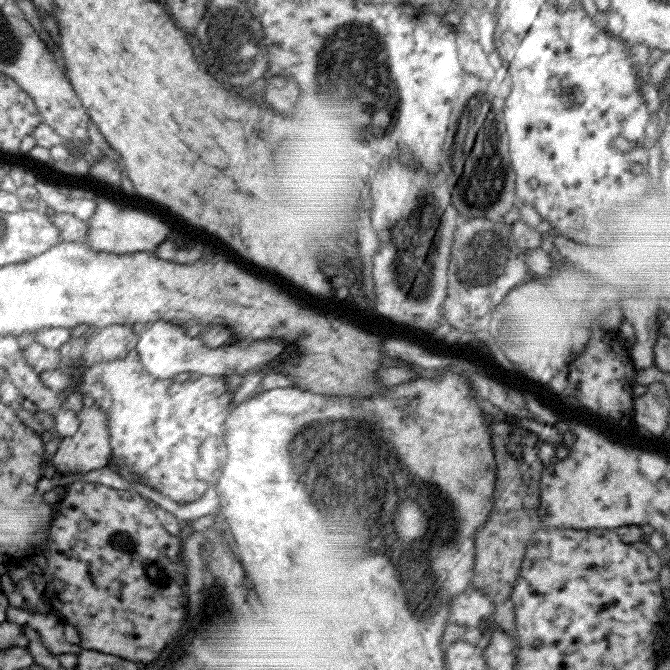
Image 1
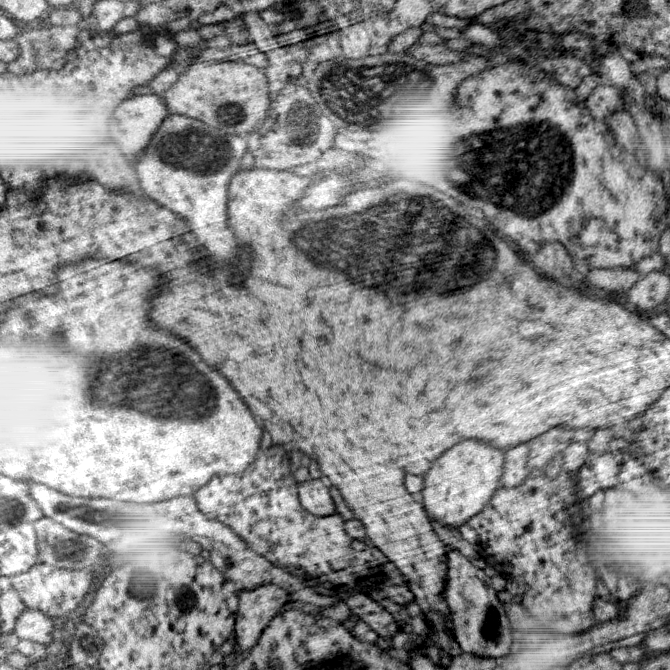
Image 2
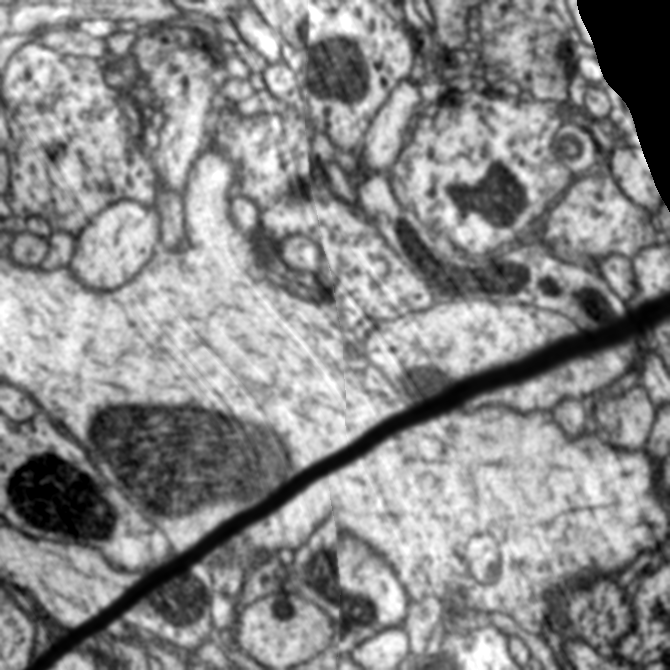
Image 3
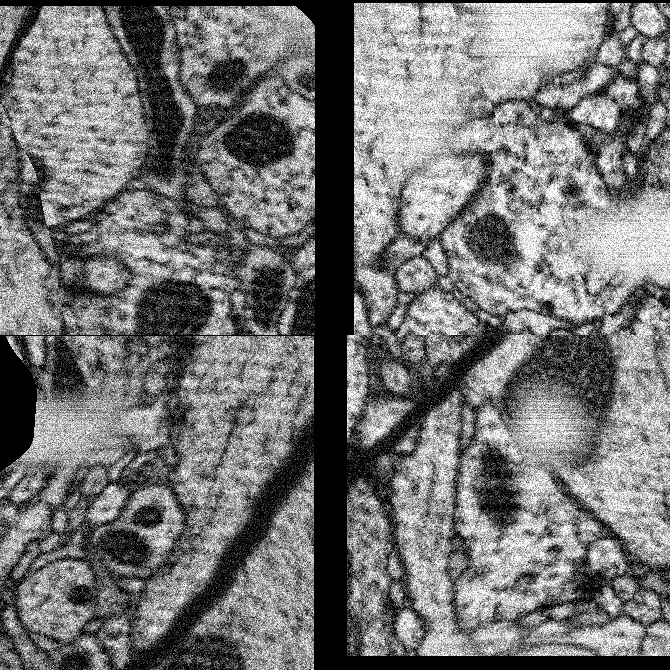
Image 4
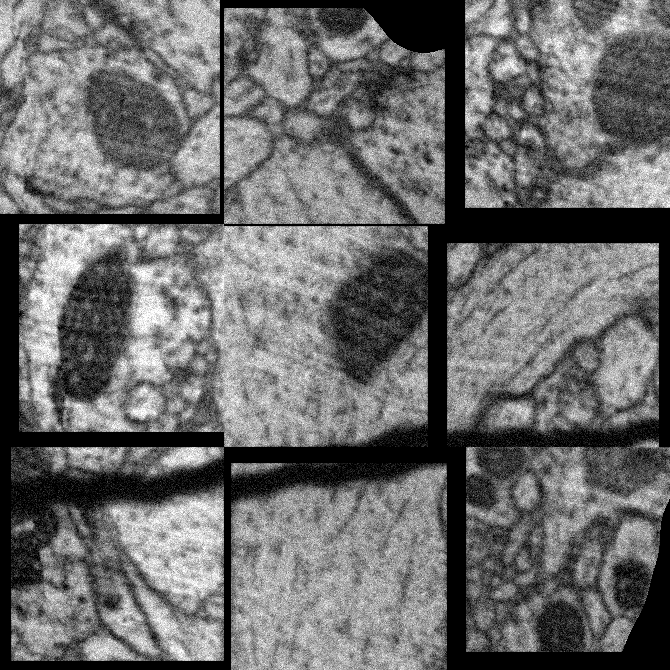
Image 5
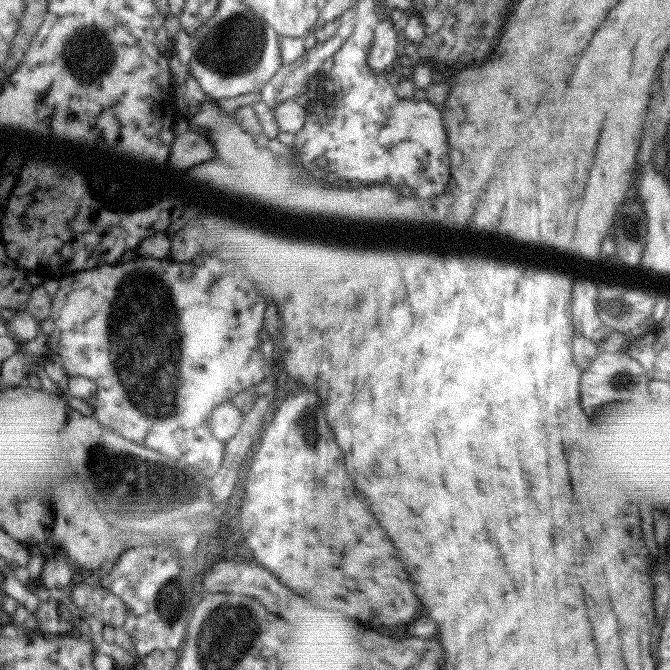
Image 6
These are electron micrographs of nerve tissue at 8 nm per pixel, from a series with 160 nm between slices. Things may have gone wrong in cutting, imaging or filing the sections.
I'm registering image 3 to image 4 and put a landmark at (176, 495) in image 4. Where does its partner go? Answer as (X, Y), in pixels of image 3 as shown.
(400, 599)

